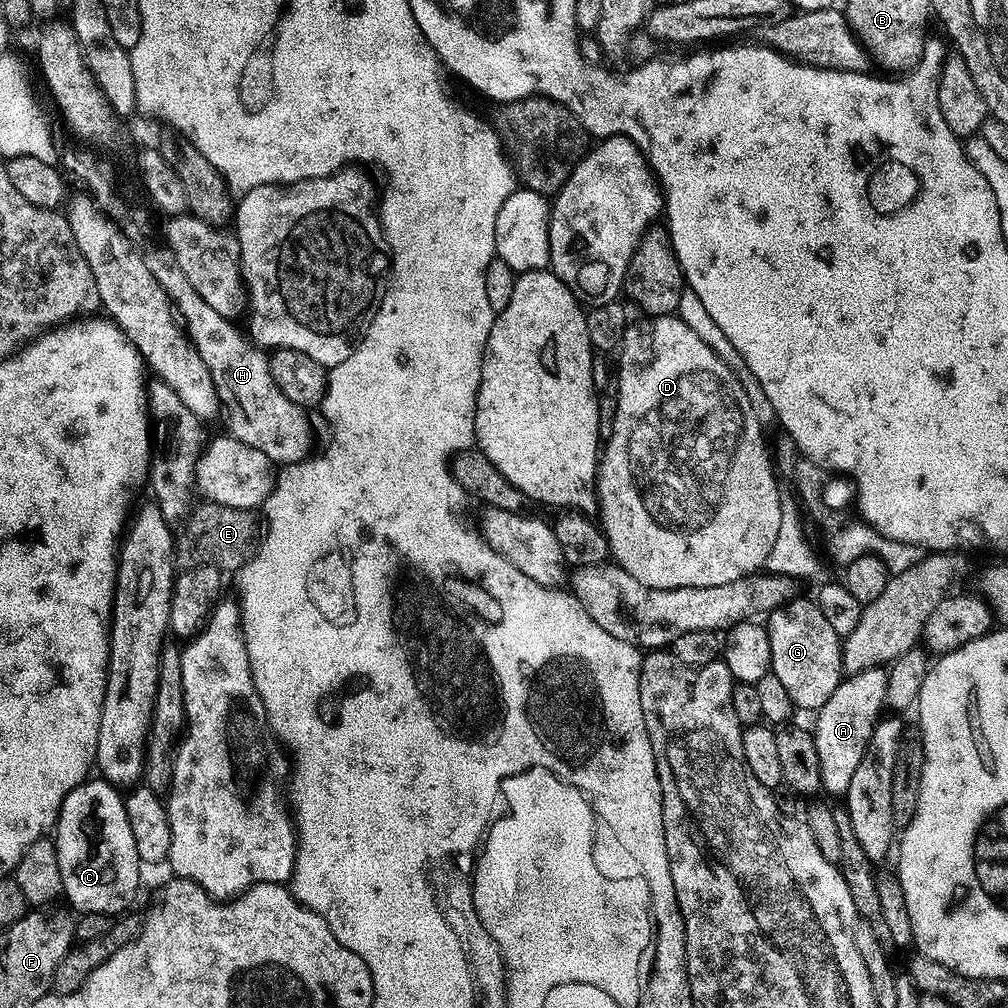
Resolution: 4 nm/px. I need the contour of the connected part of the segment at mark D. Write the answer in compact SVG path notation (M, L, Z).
M676 314L670 316L653 316L651 318L640 318L637 322L629 323L627 330L624 332L624 342L618 349L618 357L620 356L620 376L618 376L618 383L620 388L620 395L618 398L618 410L617 417L614 418L613 434L602 448L602 455L598 460L598 479L596 481L596 490L598 493L598 520L604 530L604 537L608 539L608 551L611 559L615 563L619 564L621 568L625 568L628 573L634 578L638 578L638 582L642 582L646 586L651 588L693 588L694 586L722 586L720 580L726 580L727 582L734 582L738 578L743 576L750 576L759 573L764 568L766 558L770 558L770 549L774 546L772 540L778 539L778 530L776 524L782 526L782 506L776 508L776 501L781 498L782 488L781 485L777 485L772 488L773 482L778 480L777 473L772 472L772 460L768 457L768 448L764 445L764 436L762 433L762 426L758 422L758 418L754 416L753 411L750 408L749 399L746 398L746 392L739 385L738 380L727 369L727 366L723 365L718 356L714 354L714 351L710 346L706 346L702 339L698 338L694 331L690 330L686 322L680 320L680 317Z

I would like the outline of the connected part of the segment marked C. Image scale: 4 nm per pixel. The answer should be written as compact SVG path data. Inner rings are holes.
M89 778L66 794L56 820L54 841L64 883L63 895L82 914L123 913L140 888L142 865L126 818L124 796L116 792L119 791L107 780Z

